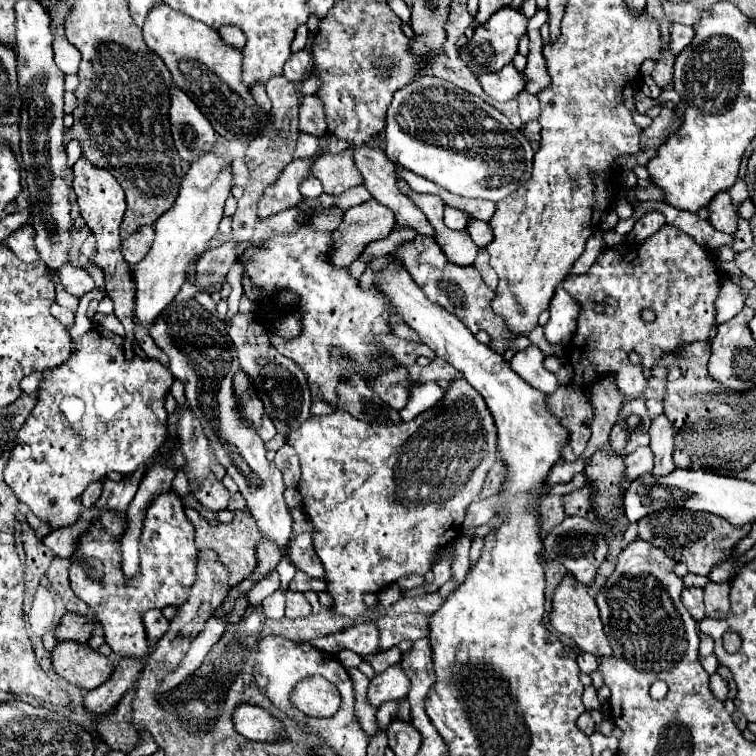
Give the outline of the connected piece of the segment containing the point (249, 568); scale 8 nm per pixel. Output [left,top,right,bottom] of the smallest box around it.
[186,509,260,585]

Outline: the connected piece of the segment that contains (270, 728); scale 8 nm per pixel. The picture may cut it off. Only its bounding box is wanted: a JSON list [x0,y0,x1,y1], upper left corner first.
[232,703,280,743]

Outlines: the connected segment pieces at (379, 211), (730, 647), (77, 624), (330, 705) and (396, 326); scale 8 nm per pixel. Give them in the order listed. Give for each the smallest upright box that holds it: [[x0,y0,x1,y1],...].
[[332,199,394,267],[723,632,741,653],[56,613,98,643],[292,676,340,717],[390,322,421,343]]

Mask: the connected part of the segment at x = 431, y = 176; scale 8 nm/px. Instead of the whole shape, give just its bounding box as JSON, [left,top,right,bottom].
[384,75,534,203]

